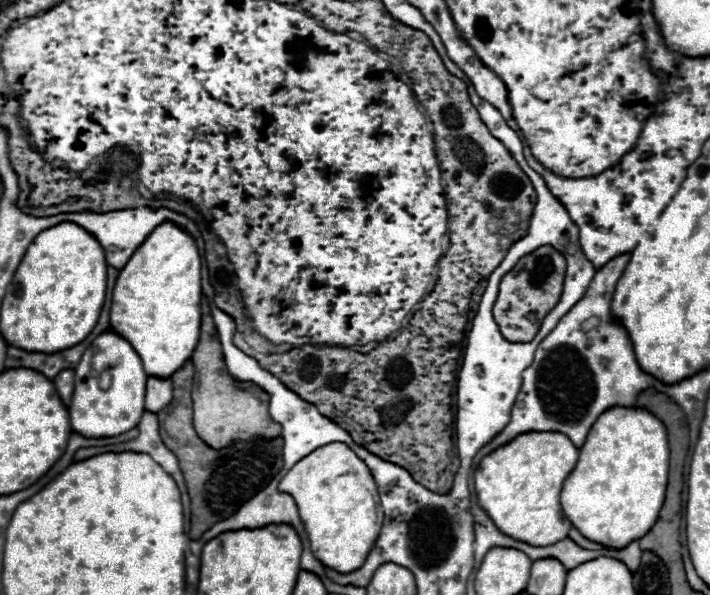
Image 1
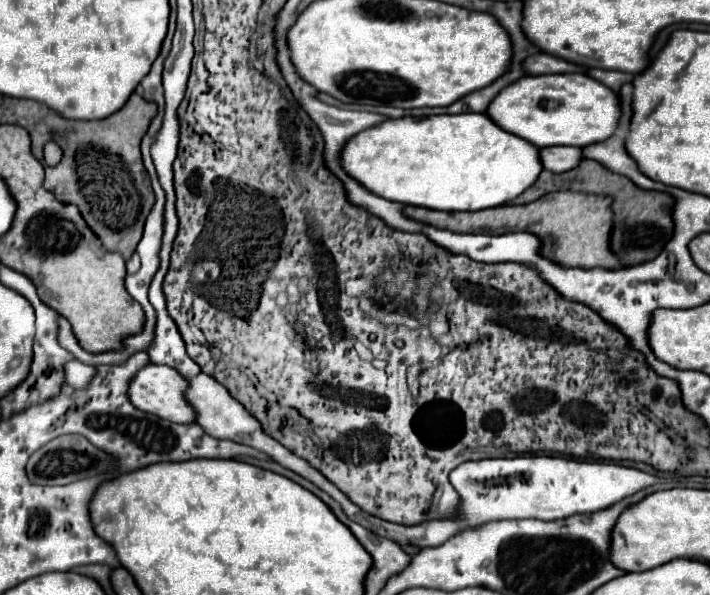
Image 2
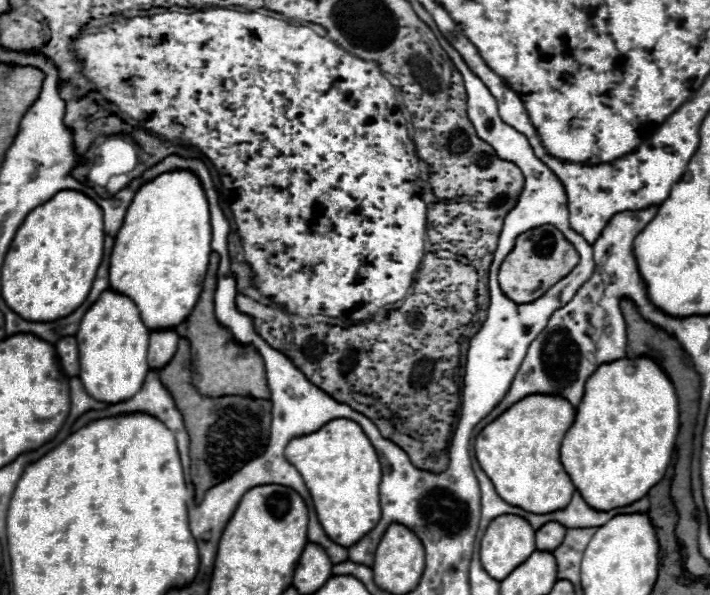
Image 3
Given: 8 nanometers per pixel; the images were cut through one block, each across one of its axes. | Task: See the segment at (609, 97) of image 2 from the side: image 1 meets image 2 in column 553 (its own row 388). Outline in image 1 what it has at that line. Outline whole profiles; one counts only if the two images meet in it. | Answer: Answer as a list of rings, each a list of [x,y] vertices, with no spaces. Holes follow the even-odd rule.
[[[108,330],[104,336],[98,336],[84,354],[84,360],[76,366],[76,388],[72,396],[72,404],[68,408],[72,430],[84,438],[106,438],[118,436],[138,426],[144,414],[144,394],[146,394],[146,380],[148,376],[142,372],[142,360],[134,352],[128,340],[120,338],[116,332]],[[108,370],[112,374],[112,386],[108,390],[100,390],[98,380],[100,374]]]

